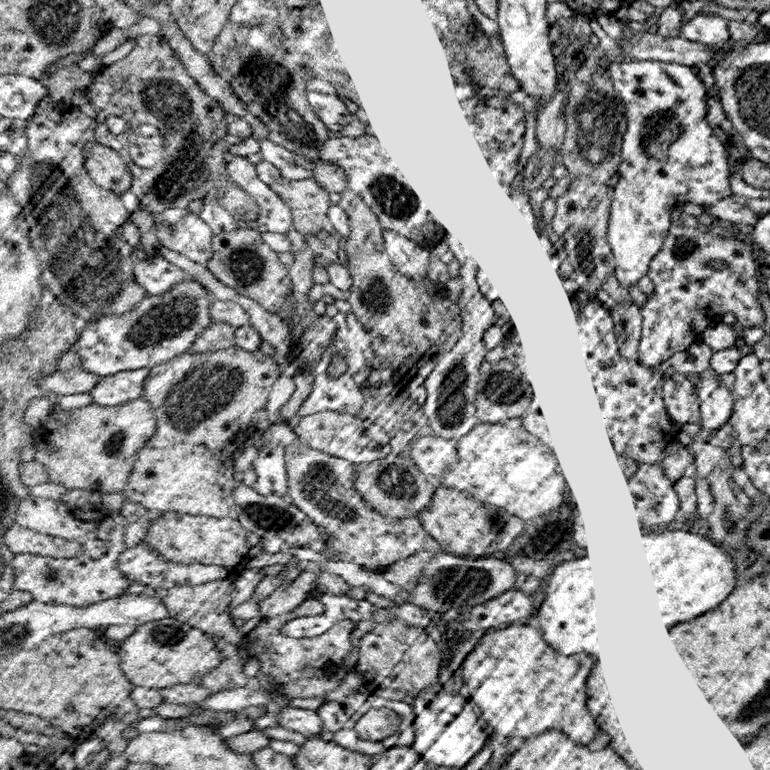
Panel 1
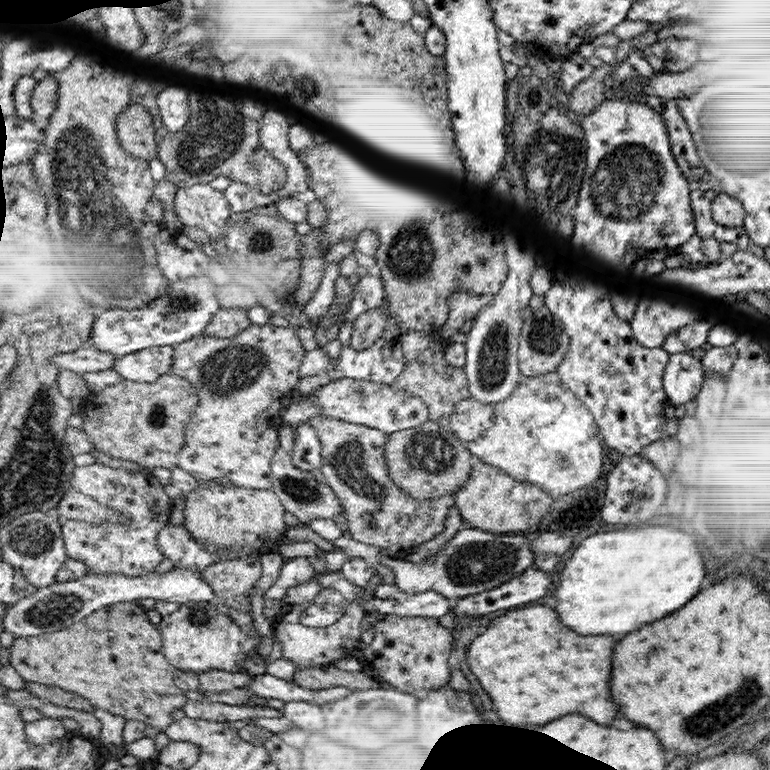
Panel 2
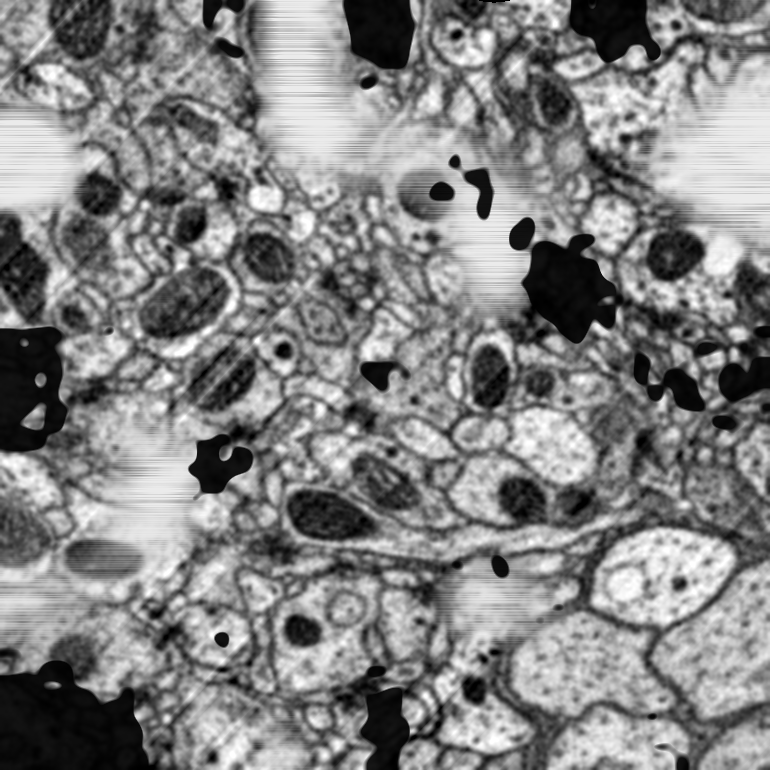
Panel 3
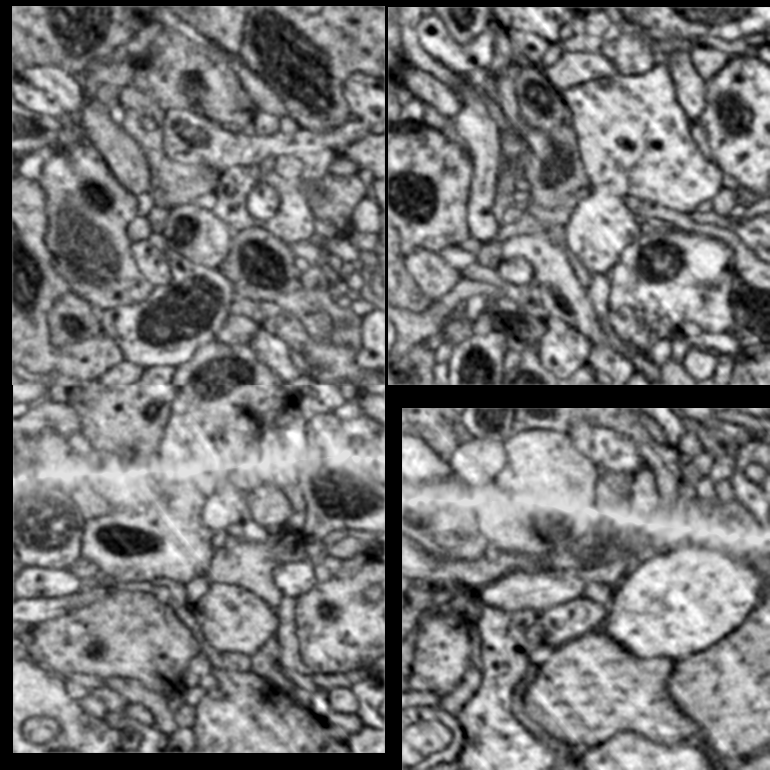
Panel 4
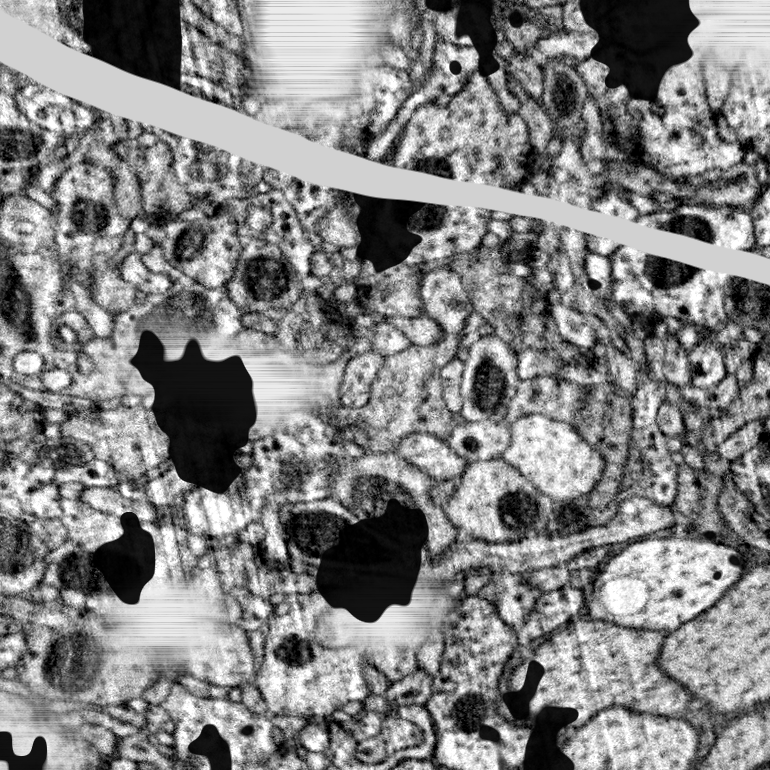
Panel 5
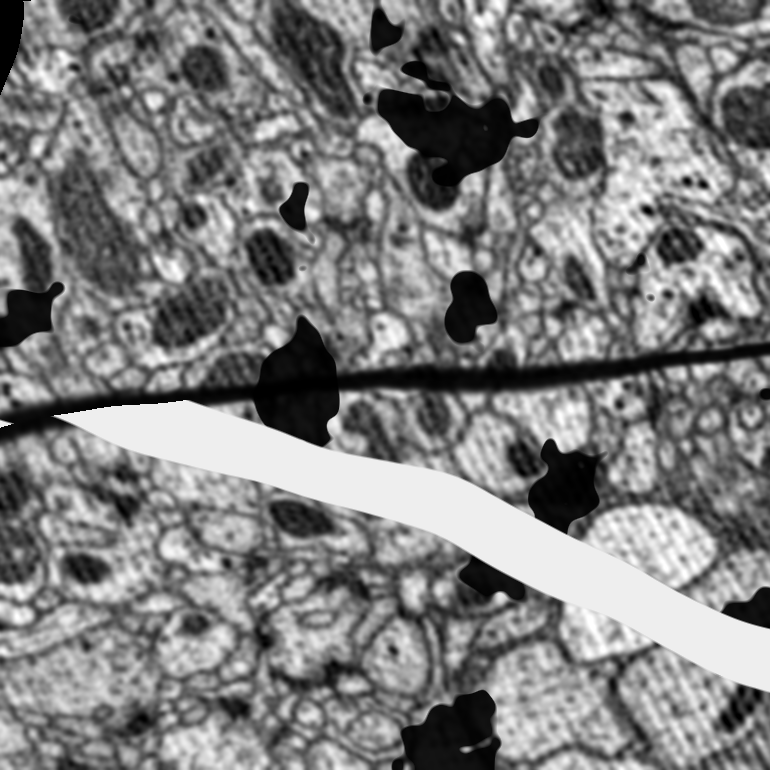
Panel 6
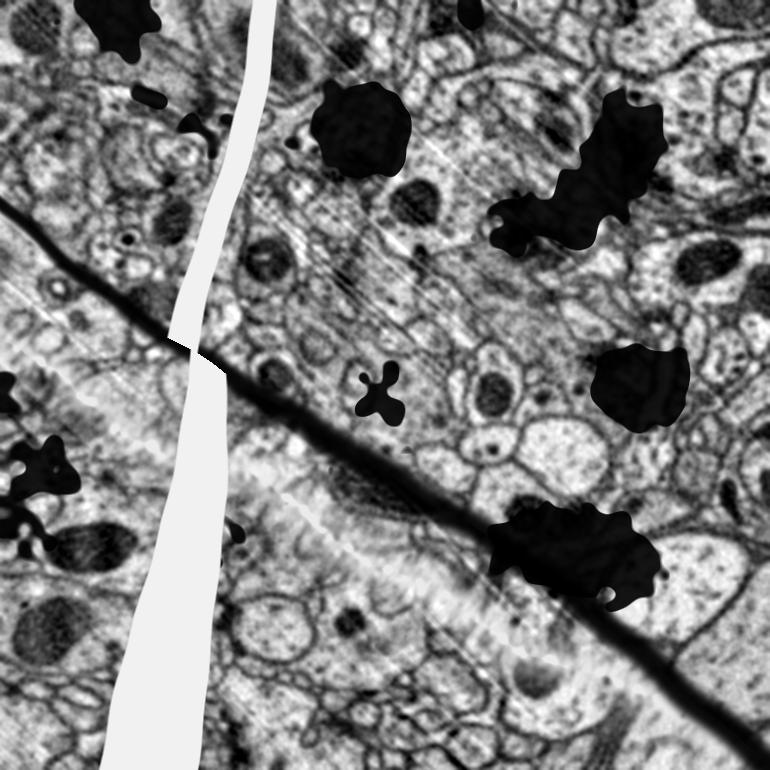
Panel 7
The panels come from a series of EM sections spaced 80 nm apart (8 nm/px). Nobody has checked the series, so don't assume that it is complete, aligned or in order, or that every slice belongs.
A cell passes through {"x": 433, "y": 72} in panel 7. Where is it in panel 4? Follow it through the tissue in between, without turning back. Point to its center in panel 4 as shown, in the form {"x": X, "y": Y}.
{"x": 433, "y": 31}

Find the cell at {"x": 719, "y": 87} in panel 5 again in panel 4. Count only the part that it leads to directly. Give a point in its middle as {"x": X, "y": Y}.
{"x": 691, "y": 89}

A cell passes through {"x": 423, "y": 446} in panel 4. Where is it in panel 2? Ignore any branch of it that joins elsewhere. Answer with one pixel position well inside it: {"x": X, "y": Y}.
{"x": 380, "y": 407}

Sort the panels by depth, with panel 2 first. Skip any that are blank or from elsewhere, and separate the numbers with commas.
2, 1, 6, 4, 3, 5, 7

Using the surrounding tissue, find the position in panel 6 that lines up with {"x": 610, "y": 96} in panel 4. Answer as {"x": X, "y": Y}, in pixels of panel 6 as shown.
{"x": 626, "y": 96}

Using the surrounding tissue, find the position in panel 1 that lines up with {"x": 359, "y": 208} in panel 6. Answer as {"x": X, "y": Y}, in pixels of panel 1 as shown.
{"x": 329, "y": 222}

